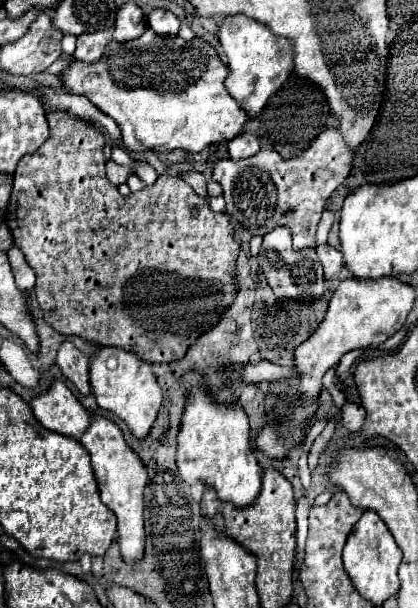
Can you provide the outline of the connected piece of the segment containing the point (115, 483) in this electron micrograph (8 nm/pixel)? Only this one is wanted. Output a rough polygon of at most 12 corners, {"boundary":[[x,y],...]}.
{"boundary":[[90,415],[80,443],[118,517],[124,561],[144,553],[146,467],[118,425]]}

